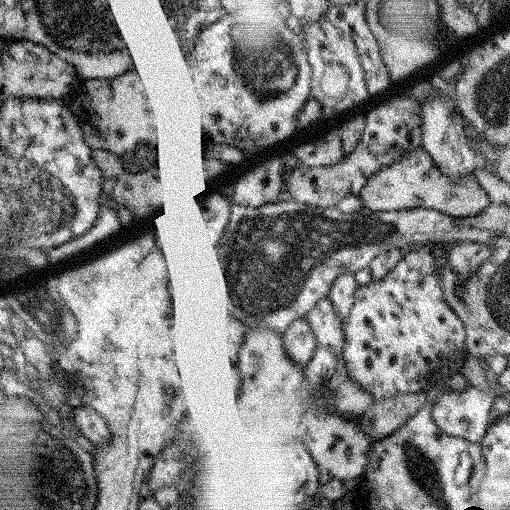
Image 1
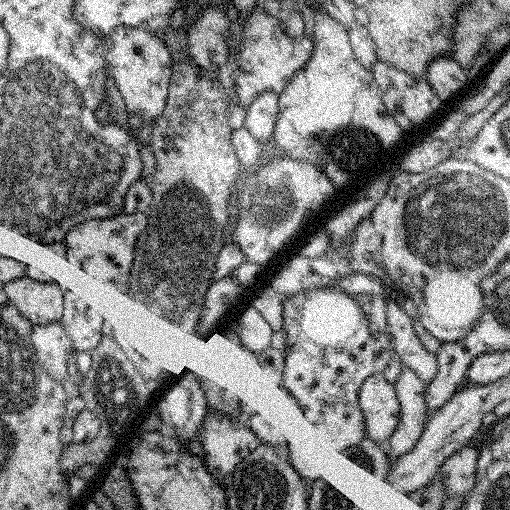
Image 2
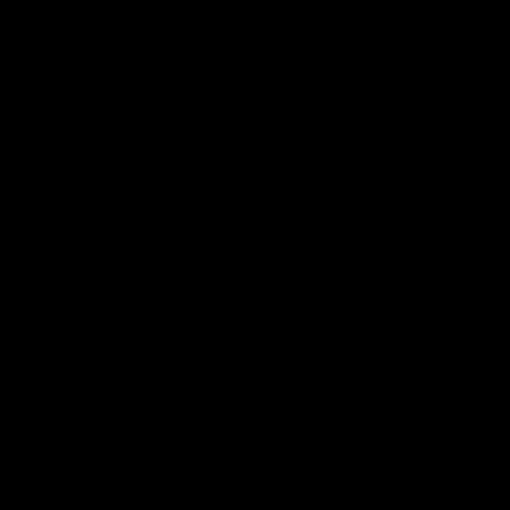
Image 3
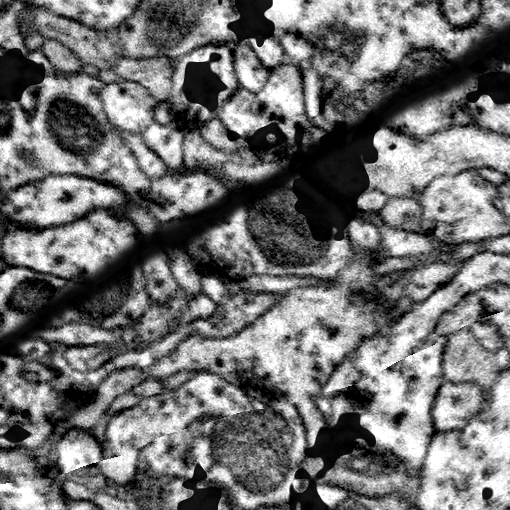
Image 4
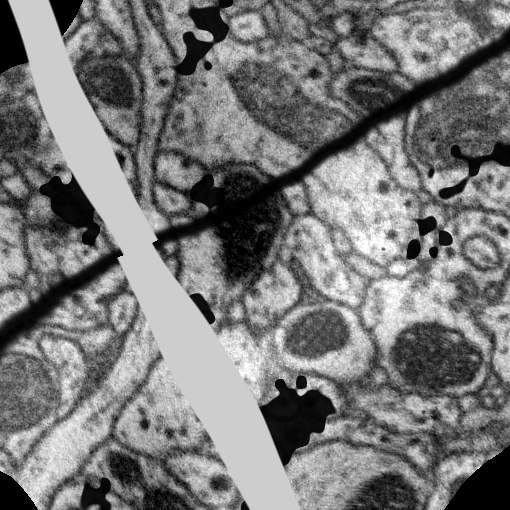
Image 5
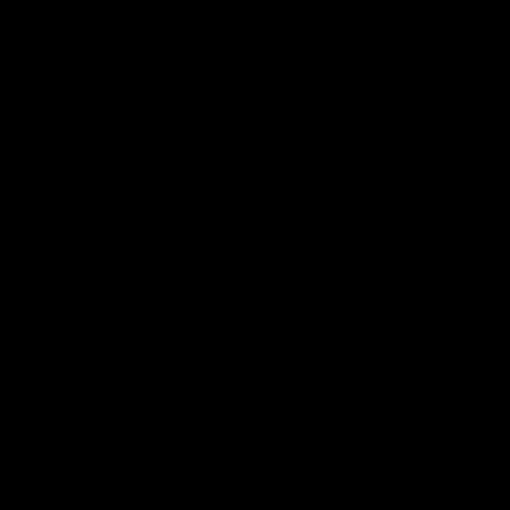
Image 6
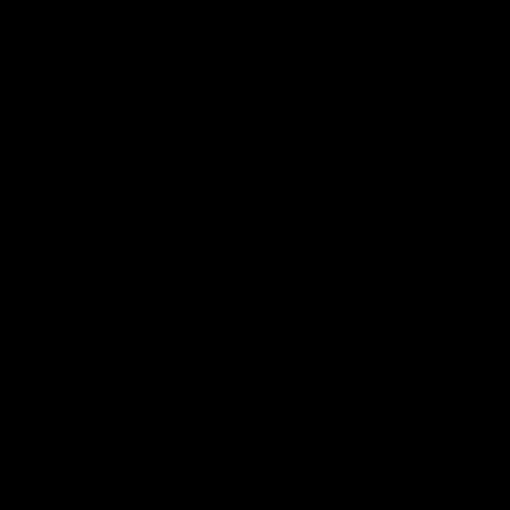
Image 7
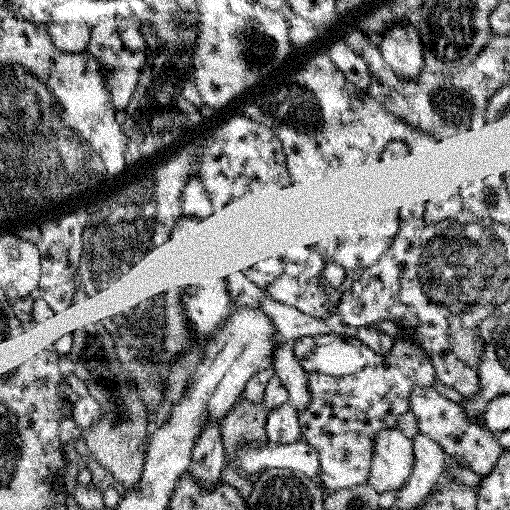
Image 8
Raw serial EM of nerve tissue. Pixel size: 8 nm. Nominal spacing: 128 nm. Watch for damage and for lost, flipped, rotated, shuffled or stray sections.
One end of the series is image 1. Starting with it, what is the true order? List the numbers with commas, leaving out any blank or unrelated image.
1, 5, 8, 2, 4

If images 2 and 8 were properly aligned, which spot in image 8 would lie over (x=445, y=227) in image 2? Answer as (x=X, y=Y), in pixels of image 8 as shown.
(x=460, y=275)

